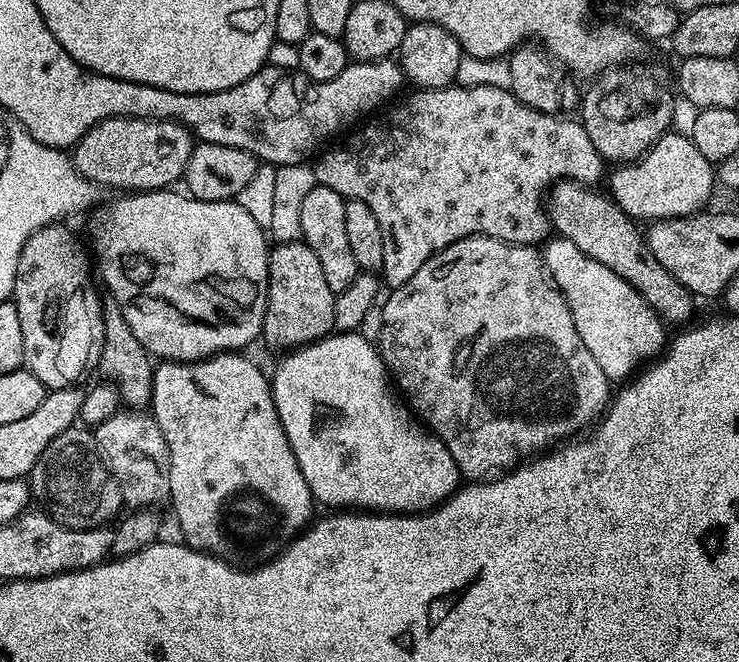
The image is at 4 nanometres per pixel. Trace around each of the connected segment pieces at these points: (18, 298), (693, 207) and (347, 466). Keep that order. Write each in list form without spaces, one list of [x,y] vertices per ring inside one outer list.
[[[63,223],[49,224],[46,228],[39,228],[32,237],[22,246],[22,254],[18,258],[18,276],[14,278],[14,290],[12,291],[11,303],[16,305],[18,319],[22,322],[22,350],[24,351],[24,362],[28,371],[44,383],[45,389],[55,390],[57,388],[70,388],[79,385],[79,380],[87,378],[91,372],[97,371],[100,355],[102,354],[102,342],[104,341],[104,310],[102,307],[101,293],[96,293],[92,285],[92,276],[88,273],[88,256],[84,253],[82,245],[76,241],[76,236],[68,228],[63,228]]]
[[[669,130],[641,160],[613,167],[610,180],[611,176],[610,195],[618,207],[637,222],[655,222],[701,211],[712,196],[714,166],[702,158],[691,135],[679,136],[676,130]]]
[[[333,331],[330,336],[323,336],[312,344],[289,351],[280,360],[276,373],[271,373],[272,397],[278,410],[278,418],[282,422],[282,430],[294,450],[294,458],[302,470],[302,478],[306,478],[306,486],[310,486],[315,503],[329,504],[332,510],[363,510],[366,512],[390,512],[393,514],[415,514],[437,508],[448,499],[457,488],[461,487],[462,477],[454,458],[450,458],[450,450],[438,439],[417,417],[411,407],[398,395],[397,389],[390,383],[388,367],[380,357],[377,345],[371,340],[362,338],[359,331]]]

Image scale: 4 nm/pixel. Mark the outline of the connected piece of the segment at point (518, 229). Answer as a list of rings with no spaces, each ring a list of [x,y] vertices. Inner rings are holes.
[[[488,85],[425,88],[413,93],[364,122],[369,124],[361,123],[352,130],[357,132],[349,131],[336,142],[341,144],[325,147],[319,153],[320,161],[314,164],[319,187],[334,190],[345,200],[366,202],[378,218],[382,229],[382,280],[389,289],[410,282],[418,266],[468,236],[492,236],[507,244],[543,245],[550,236],[545,200],[552,185],[560,180],[577,180],[596,186],[603,176],[605,179],[606,162],[594,150],[594,142],[590,142],[590,134],[586,134],[579,119],[539,112],[526,106],[512,91]]]

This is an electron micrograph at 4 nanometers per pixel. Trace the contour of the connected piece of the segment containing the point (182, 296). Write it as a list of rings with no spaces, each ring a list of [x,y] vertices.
[[[176,190],[124,194],[121,195],[121,200],[116,200],[105,208],[97,207],[91,213],[93,216],[88,228],[92,231],[92,244],[96,247],[97,258],[100,259],[100,276],[108,287],[107,291],[118,302],[126,322],[130,322],[130,330],[134,330],[134,338],[138,338],[138,342],[142,342],[142,346],[153,357],[164,362],[187,362],[207,360],[208,357],[217,356],[220,352],[240,352],[247,344],[252,344],[255,340],[259,341],[264,330],[264,315],[268,309],[269,237],[265,229],[242,206],[236,204],[235,199],[194,200],[183,191],[180,191],[181,193],[172,191]]]

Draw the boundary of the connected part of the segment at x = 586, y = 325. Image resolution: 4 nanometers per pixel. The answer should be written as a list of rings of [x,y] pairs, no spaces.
[[[563,238],[549,239],[543,245],[542,255],[544,267],[570,306],[578,335],[586,342],[586,350],[594,354],[598,366],[602,366],[602,374],[606,374],[609,381],[627,381],[637,369],[663,353],[665,321],[648,305],[646,298],[626,282],[626,278],[618,278],[614,270],[590,258],[590,254],[582,254],[574,242]]]

